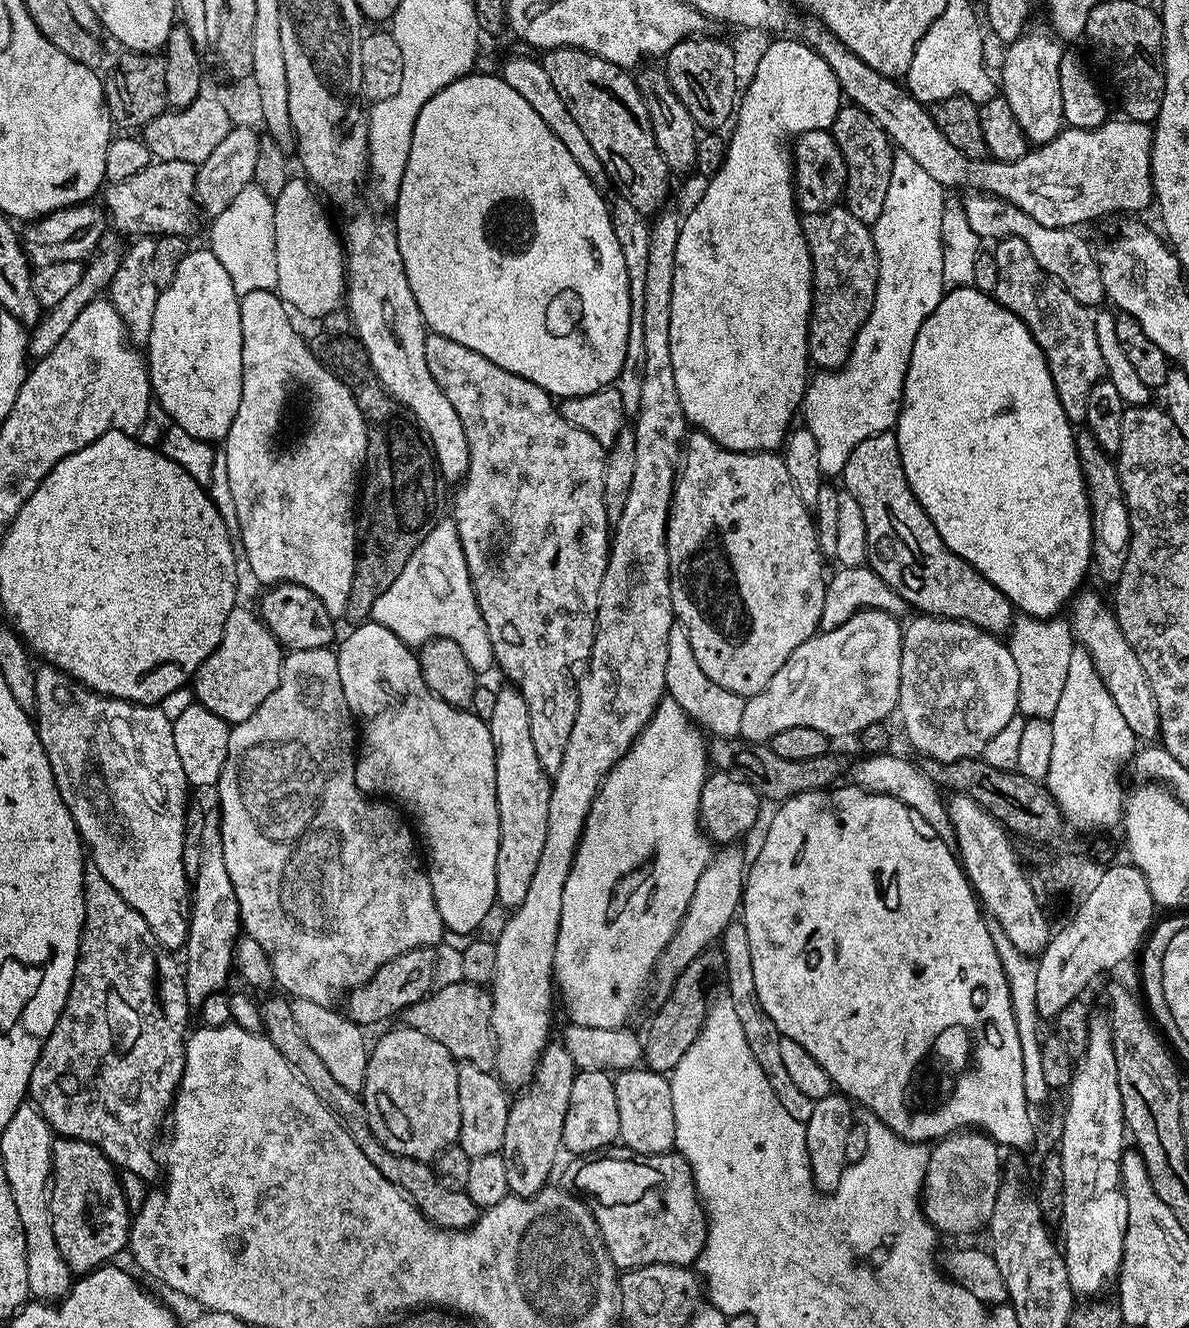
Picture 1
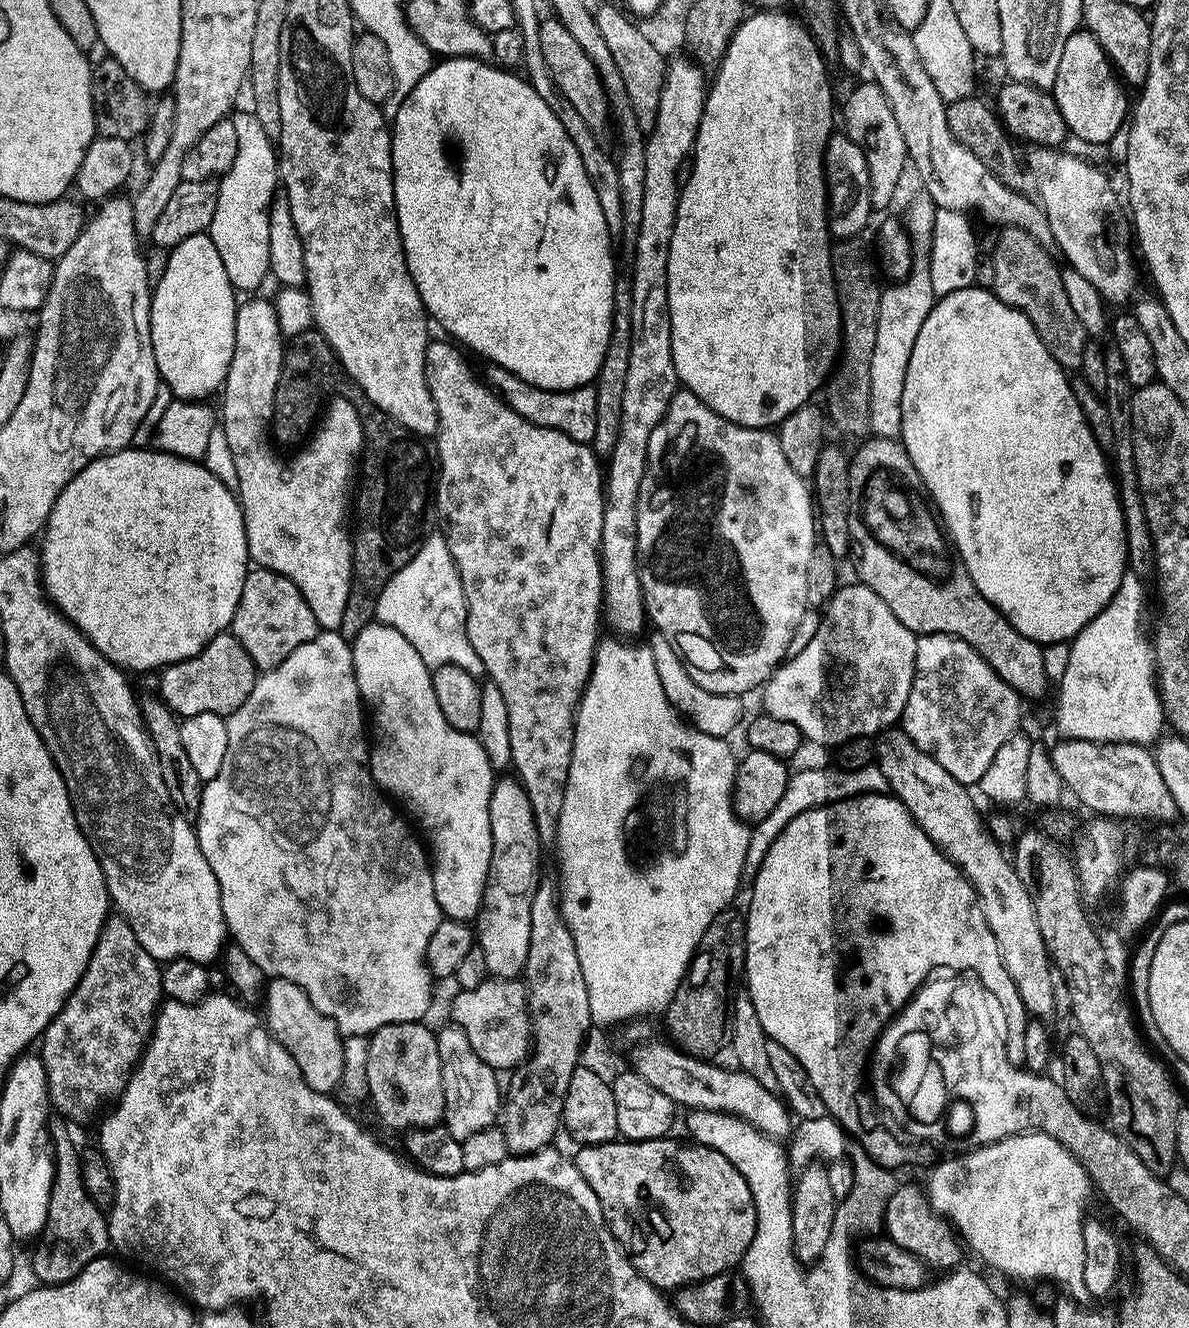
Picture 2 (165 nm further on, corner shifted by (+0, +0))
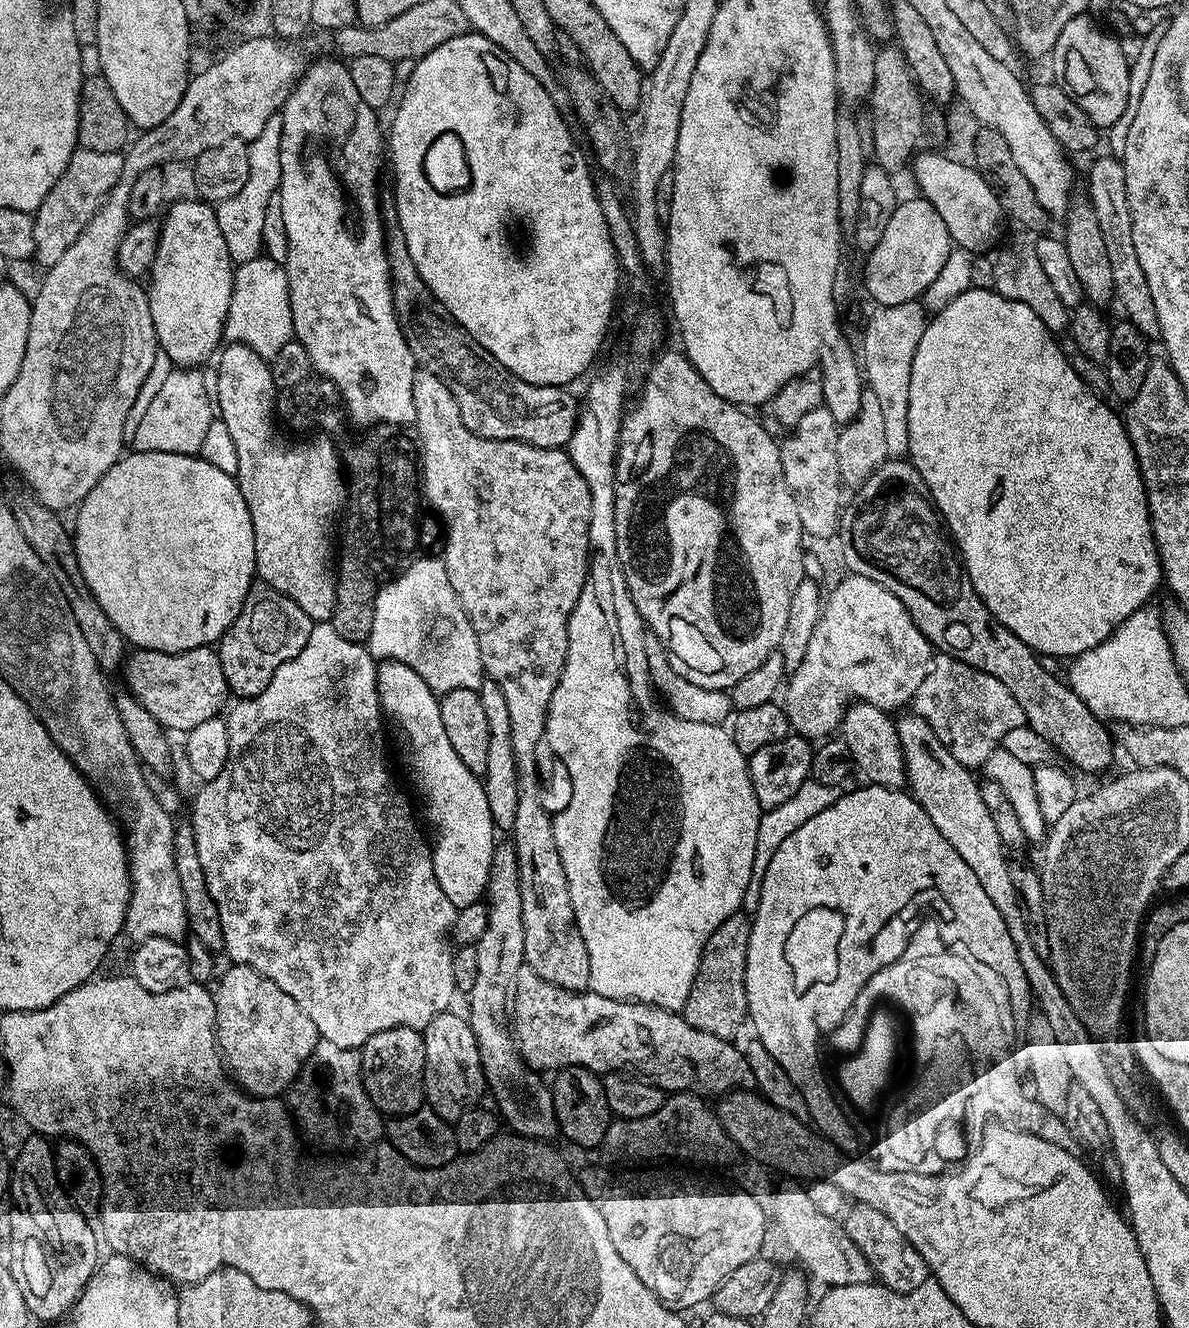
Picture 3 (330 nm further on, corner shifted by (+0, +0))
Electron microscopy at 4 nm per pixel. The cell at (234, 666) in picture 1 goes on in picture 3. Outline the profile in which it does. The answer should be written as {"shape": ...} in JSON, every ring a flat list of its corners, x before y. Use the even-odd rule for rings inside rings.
{"shape":[[215,647,195,648,185,652,159,652,145,648,133,651,123,665,127,691,164,729,189,732,207,720,215,720,225,711,224,699,230,693,226,674,222,672,219,651],[224,708,224,709,223,709],[220,711,222,711,220,713]]}

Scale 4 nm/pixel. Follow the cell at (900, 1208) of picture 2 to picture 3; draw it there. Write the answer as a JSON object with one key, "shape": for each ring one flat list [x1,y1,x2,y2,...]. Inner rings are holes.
{"shape":[[856,1204,847,1209,842,1223,854,1246,858,1246,862,1254,866,1254,866,1258,872,1264,875,1279,883,1287,905,1293,918,1290,918,1286,929,1280,930,1273,922,1254,914,1250,914,1246,902,1234,902,1230,898,1230,898,1226,894,1226,894,1222,890,1222,890,1218,882,1214,882,1210,874,1210,874,1206]]}

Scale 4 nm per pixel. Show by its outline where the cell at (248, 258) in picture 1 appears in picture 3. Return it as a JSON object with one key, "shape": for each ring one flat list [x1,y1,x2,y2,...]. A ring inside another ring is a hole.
{"shape":[[277,114,266,122,262,134,248,144,250,158,250,178,234,198,226,198,221,204,215,205,218,218,218,230,222,230,222,239,226,242,226,250,230,254,233,265,239,266,250,262,261,255,262,222,266,218,266,206,270,206,270,198,280,191,282,178,282,162,280,161,280,147,282,146,282,115]]}

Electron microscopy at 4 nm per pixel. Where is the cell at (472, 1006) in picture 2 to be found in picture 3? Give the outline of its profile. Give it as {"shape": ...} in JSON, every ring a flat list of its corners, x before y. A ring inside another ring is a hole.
{"shape":[[522,967,516,975,516,982,510,997,510,1027,516,1037,516,1046,520,1049,520,1057,528,1063,529,1068,533,1070,544,1070,540,1068,552,1068,551,1070,559,1070,562,1068,589,1068,591,1072,597,1074,607,1074,609,1072,623,1073,625,1070,631,1070,633,1073,639,1074,641,1077,647,1078,652,1083,657,1084,659,1088,664,1089,668,1094,699,1094,701,1097,716,1096,723,1097,725,1094,731,1094,745,1087,744,1083,752,1080,752,1071,748,1065,748,1057,743,1051,740,1052,735,1047,733,1041,723,1040,722,1038,714,1038,714,1034,702,1034,698,1030,694,1030,694,1026,690,1026,685,1022,683,1015,668,1012,664,1008,656,1008,652,1004,638,1004,630,1000,611,1000,602,994,594,991,571,992,565,988,554,986,554,982,546,982,546,978,542,978,538,974,534,974,534,970,530,967]]}

